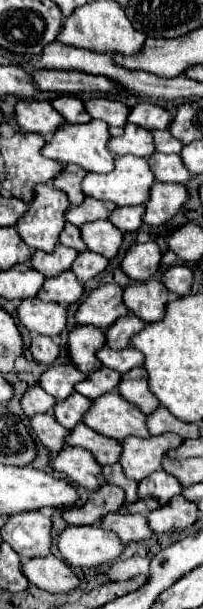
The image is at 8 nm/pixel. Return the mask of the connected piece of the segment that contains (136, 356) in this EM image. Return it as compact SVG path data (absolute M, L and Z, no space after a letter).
M101 348L97 352L97 358L101 360L103 366L107 366L107 368L119 372L119 374L143 364L143 354L139 350L135 350L135 348L123 348L123 350Z

